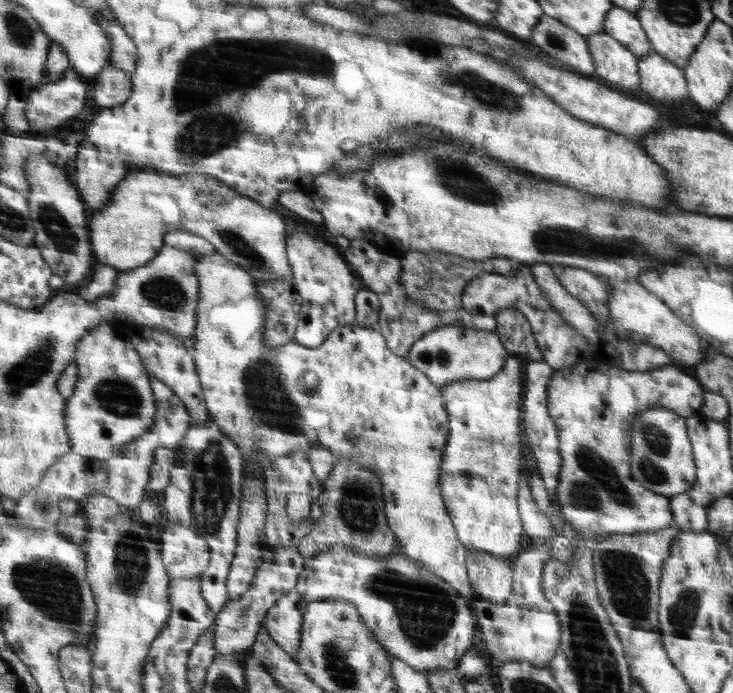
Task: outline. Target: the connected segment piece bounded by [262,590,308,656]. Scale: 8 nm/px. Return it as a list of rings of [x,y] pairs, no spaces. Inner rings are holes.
[[[292,590],[267,611],[267,616],[262,622],[272,639],[284,652],[291,653],[292,656],[300,648],[303,611],[307,603],[298,591]]]

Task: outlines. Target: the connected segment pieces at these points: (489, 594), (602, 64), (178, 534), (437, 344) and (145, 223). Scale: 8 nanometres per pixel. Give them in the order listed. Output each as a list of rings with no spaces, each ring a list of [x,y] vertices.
[[[468,550],[466,560],[467,575],[476,598],[486,598],[492,604],[502,605],[511,598],[514,590],[514,568],[512,559],[494,556],[489,552]]]
[[[606,32],[590,35],[586,39],[594,57],[594,76],[598,76],[600,82],[625,94],[626,90],[638,88],[639,62],[636,62],[636,56],[627,45]]]
[[[166,525],[160,548],[163,549],[163,564],[172,579],[191,579],[204,574],[211,563],[211,545],[195,529],[184,525]]]
[[[444,326],[426,333],[411,346],[406,360],[439,386],[458,380],[486,380],[502,370],[508,353],[499,336],[477,328]]]
[[[134,172],[126,177],[114,191],[112,201],[98,211],[90,211],[92,245],[95,258],[100,263],[116,266],[120,271],[131,271],[133,268],[146,266],[159,254],[160,248],[166,244],[168,232],[184,230],[198,236],[206,237],[215,245],[215,250],[247,269],[257,283],[260,280],[286,280],[293,287],[294,273],[287,259],[286,224],[274,210],[264,208],[258,201],[242,196],[235,189],[228,188],[222,180],[208,174],[174,175],[152,172]]]

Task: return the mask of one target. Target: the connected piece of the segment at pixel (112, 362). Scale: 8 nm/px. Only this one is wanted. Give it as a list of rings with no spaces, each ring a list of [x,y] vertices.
[[[105,325],[96,328],[83,338],[77,355],[80,380],[76,394],[68,398],[68,425],[72,437],[72,451],[84,457],[98,459],[112,459],[123,450],[124,444],[130,444],[144,435],[148,435],[156,427],[155,389],[152,388],[152,379],[148,375],[147,366],[138,354],[136,346],[132,344],[130,333],[120,332],[114,325]]]

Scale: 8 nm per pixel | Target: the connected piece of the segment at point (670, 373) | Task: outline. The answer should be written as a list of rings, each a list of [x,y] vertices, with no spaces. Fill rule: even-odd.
[[[587,357],[575,366],[556,369],[555,374],[552,376],[552,416],[556,416],[555,424],[560,424],[560,452],[564,452],[564,472],[560,471],[559,486],[556,488],[556,500],[554,501],[558,501],[558,505],[562,508],[566,525],[572,525],[580,537],[592,540],[593,542],[601,537],[612,534],[632,535],[638,532],[662,531],[664,528],[672,527],[674,525],[674,513],[671,509],[670,498],[644,488],[640,484],[640,481],[631,476],[631,423],[637,418],[636,416],[640,412],[646,412],[650,408],[660,408],[660,406],[676,412],[678,416],[682,416],[686,420],[689,418],[688,416],[694,416],[702,412],[703,403],[706,402],[706,398],[702,398],[702,396],[706,396],[704,390],[702,390],[702,386],[692,376],[680,372],[678,366],[674,365],[654,368],[654,370],[648,372],[628,372],[628,370],[620,370],[620,368],[610,368],[610,366],[604,366],[604,368],[596,366],[596,368],[591,368],[590,358]]]

